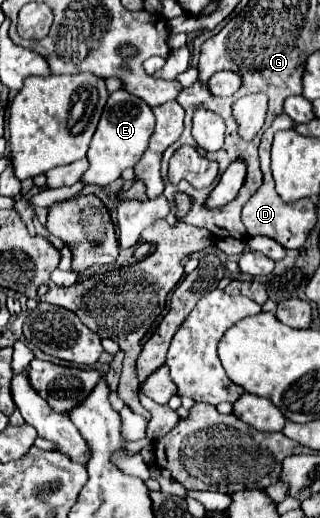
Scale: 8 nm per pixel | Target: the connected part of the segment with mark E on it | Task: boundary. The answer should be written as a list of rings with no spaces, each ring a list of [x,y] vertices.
[[[123,89],[111,93],[103,109],[103,115],[99,119],[97,131],[89,143],[89,151],[87,151],[89,169],[83,173],[81,183],[103,187],[117,181],[127,167],[135,167],[135,163],[141,159],[149,143],[149,137],[153,133],[153,127],[155,127],[155,117],[145,101],[133,97]]]

